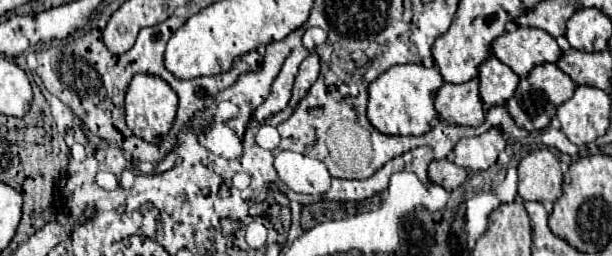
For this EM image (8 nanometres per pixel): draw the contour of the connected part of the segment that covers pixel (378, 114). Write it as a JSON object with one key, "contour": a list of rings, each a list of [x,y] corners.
{"contour":[[[392,65],[368,85],[368,119],[384,135],[422,135],[436,117],[434,97],[444,79],[436,67],[424,65]]]}

